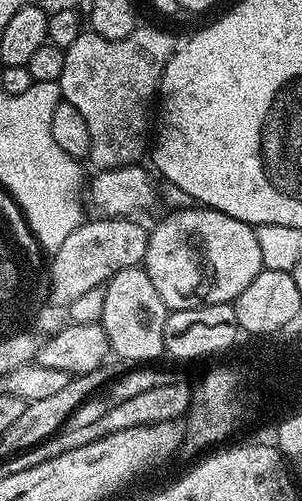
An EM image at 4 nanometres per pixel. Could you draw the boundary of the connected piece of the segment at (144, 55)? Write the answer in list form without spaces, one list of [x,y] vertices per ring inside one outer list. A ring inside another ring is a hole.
[[[143,24],[136,25],[133,33],[125,36],[125,40],[105,40],[105,36],[80,32],[77,40],[64,49],[65,68],[61,68],[57,85],[62,101],[73,104],[89,127],[89,162],[95,165],[96,171],[136,165],[140,161],[139,157],[148,153],[147,113],[150,110],[152,113],[153,103],[159,93],[159,82],[176,49],[177,41],[173,35]]]

